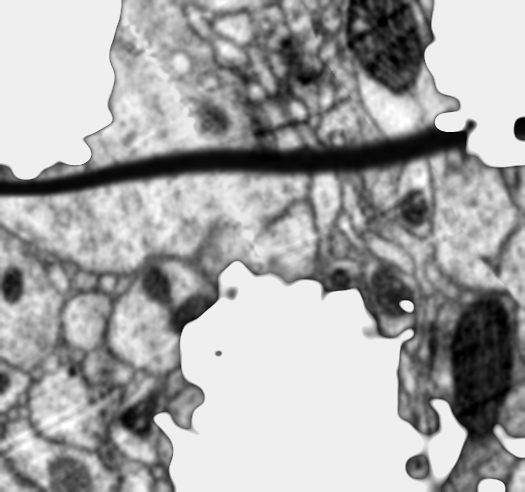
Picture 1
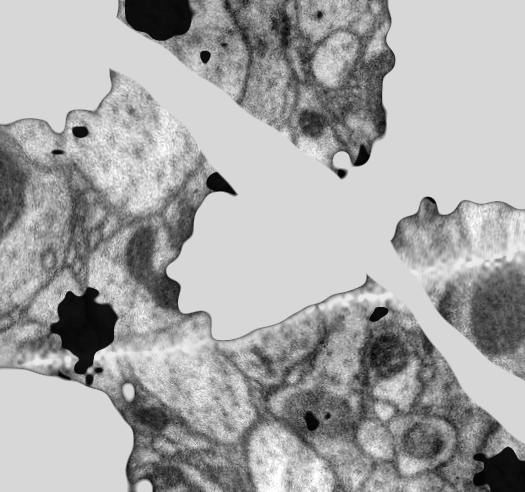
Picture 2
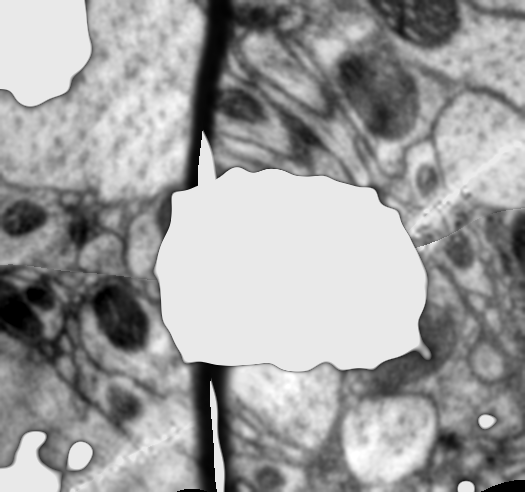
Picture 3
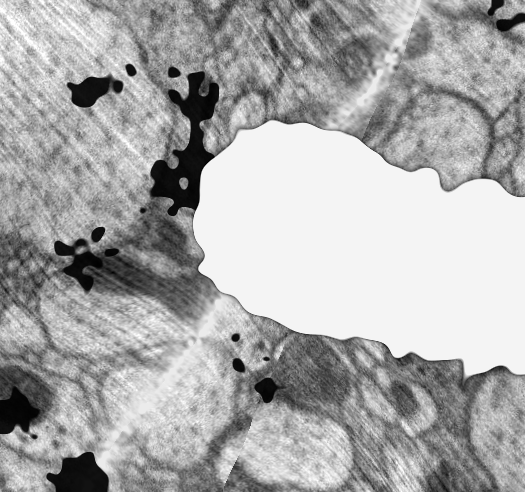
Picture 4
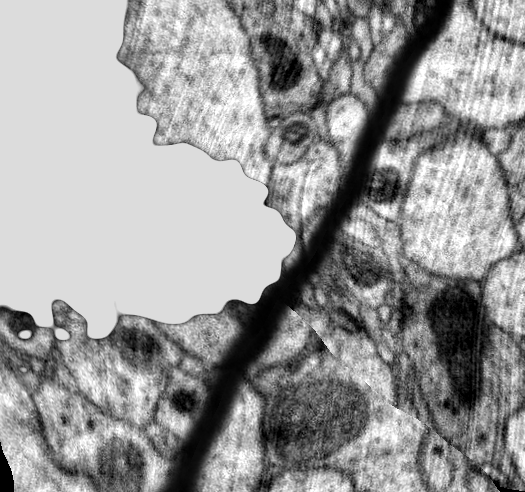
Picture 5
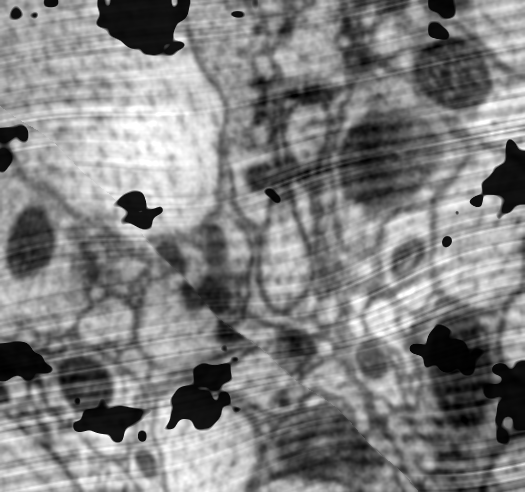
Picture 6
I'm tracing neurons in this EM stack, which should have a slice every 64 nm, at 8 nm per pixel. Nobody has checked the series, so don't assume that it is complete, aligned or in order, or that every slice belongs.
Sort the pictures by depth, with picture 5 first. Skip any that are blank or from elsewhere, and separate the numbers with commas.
5, 1, 3, 6, 4, 2

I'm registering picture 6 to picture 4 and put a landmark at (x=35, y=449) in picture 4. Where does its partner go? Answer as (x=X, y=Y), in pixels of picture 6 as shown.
(x=91, y=436)

